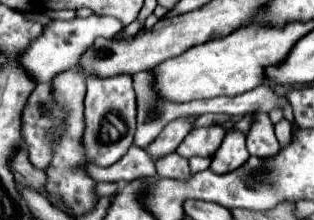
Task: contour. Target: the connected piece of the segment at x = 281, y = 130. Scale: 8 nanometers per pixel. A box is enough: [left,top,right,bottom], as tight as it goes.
[275,119,291,147]

